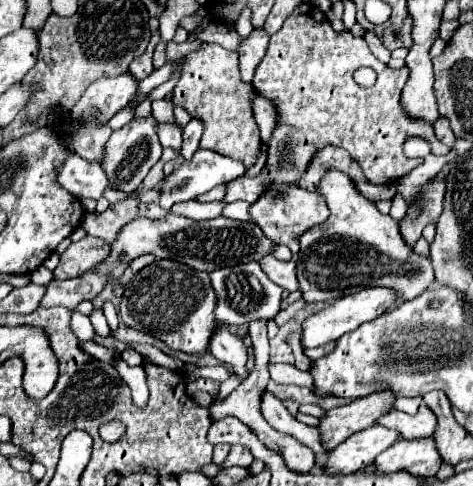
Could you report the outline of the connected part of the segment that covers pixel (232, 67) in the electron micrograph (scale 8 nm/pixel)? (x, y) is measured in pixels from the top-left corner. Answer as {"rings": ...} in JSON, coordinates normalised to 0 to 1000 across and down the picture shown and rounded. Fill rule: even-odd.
{"rings":[[[431,88],[423,101],[393,113],[393,130],[381,167],[368,179],[368,216],[389,220],[406,241],[431,249],[427,307],[448,307],[482,323],[507,327],[520,344],[533,344],[554,315],[550,265],[537,249],[533,204],[541,187],[529,171],[507,163],[503,109],[478,105],[469,93]]]}

